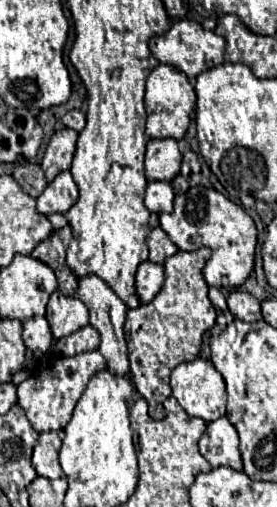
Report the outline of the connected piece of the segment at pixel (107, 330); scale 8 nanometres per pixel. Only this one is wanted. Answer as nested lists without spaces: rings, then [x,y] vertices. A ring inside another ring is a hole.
[[[85,277],[83,281],[79,281],[79,289],[77,289],[77,297],[89,307],[91,313],[91,325],[99,331],[101,335],[101,343],[99,343],[99,351],[101,355],[107,359],[107,367],[113,375],[119,377],[129,377],[129,357],[127,357],[127,341],[123,335],[123,321],[127,315],[127,307],[123,305],[123,301],[107,287],[105,281],[99,281],[99,277]]]

